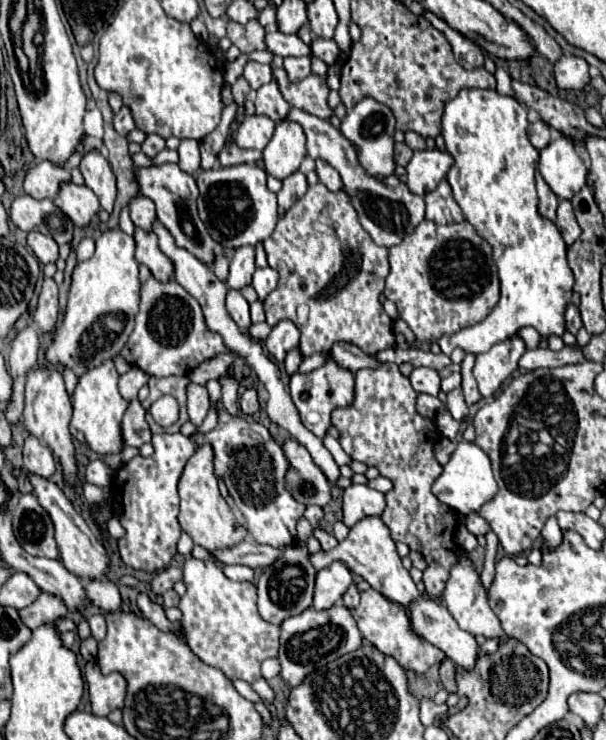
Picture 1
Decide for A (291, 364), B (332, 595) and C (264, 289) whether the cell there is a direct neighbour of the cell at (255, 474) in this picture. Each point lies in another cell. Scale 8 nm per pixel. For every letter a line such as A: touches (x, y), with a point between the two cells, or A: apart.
A: apart
B: apart
C: apart

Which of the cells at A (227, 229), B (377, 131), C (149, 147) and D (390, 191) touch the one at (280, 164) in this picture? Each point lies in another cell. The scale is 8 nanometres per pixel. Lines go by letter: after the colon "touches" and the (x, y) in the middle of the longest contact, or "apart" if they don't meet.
A: touches (264, 170)
B: apart
C: apart
D: touches (302, 130)

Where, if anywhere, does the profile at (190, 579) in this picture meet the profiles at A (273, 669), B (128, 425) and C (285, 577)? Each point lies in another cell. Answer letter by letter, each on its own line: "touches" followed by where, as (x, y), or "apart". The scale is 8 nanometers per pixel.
A: touches (262, 663)
B: apart
C: touches (258, 609)

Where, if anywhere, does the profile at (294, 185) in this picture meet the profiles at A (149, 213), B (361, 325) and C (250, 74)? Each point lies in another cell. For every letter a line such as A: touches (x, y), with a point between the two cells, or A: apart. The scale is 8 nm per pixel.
A: apart
B: touches (294, 203)
C: apart

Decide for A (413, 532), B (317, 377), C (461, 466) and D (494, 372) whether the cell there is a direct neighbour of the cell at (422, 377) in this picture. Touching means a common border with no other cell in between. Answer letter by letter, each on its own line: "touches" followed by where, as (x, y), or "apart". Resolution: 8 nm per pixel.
A: touches (412, 386)
B: apart
C: apart
D: apart

